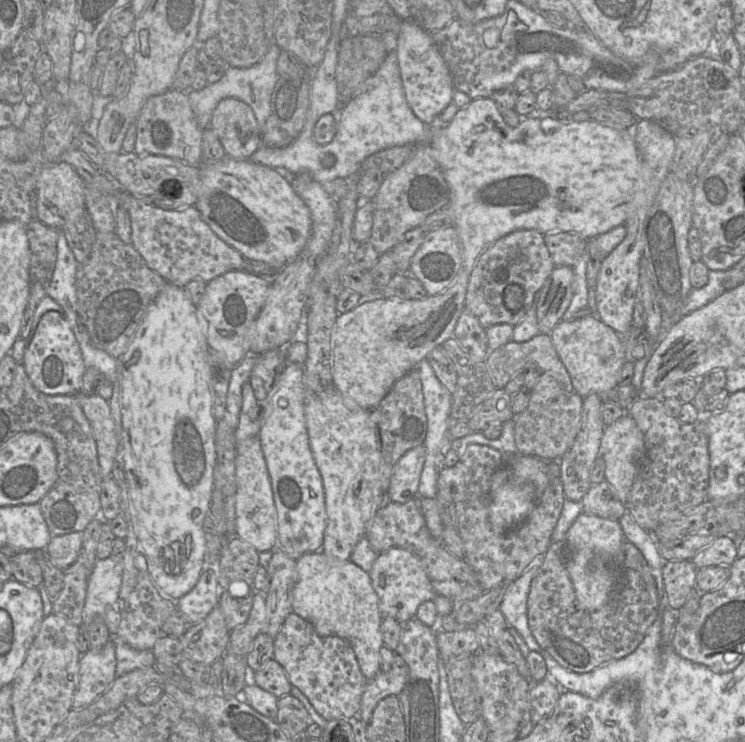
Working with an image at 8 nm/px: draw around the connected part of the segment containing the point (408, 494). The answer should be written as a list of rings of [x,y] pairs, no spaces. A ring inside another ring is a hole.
[[[421,444],[409,449],[399,458],[387,490],[391,501],[403,504],[418,497],[425,455],[425,447]]]

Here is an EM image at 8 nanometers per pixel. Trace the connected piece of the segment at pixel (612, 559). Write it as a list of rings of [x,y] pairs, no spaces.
[[[582,512],[572,523],[566,534],[566,568],[574,586],[578,607],[588,611],[599,610],[618,588],[622,575],[622,544],[625,540],[619,521]]]

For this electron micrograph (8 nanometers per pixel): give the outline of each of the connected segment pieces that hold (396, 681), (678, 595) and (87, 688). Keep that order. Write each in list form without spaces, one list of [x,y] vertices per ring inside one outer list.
[[[395,654],[389,672],[379,672],[368,680],[361,699],[358,717],[368,725],[376,705],[387,696],[398,696],[408,680],[409,667],[404,659]]]
[[[673,560],[664,563],[664,588],[671,608],[679,611],[691,593],[697,590],[697,571],[691,560]]]
[[[111,639],[101,650],[88,650],[79,661],[72,710],[81,710],[102,695],[117,678],[116,645]]]

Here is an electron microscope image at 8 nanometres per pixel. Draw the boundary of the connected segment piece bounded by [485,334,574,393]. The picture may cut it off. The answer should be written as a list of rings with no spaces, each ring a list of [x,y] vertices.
[[[550,334],[536,335],[526,342],[510,340],[503,346],[490,351],[485,361],[496,388],[504,388],[516,373],[523,370],[526,364],[534,363],[542,372],[549,373],[555,377],[566,392],[574,392],[570,375],[556,352]]]

